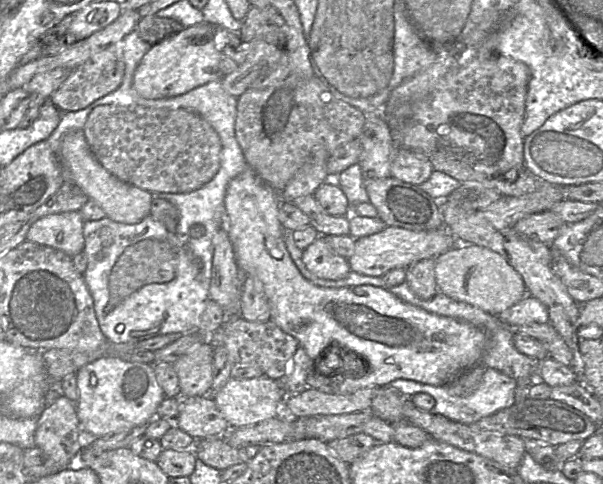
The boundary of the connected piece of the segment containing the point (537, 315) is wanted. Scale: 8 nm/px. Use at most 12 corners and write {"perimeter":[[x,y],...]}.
{"perimeter":[[530,296],[498,315],[511,329],[549,322],[545,305]]}

